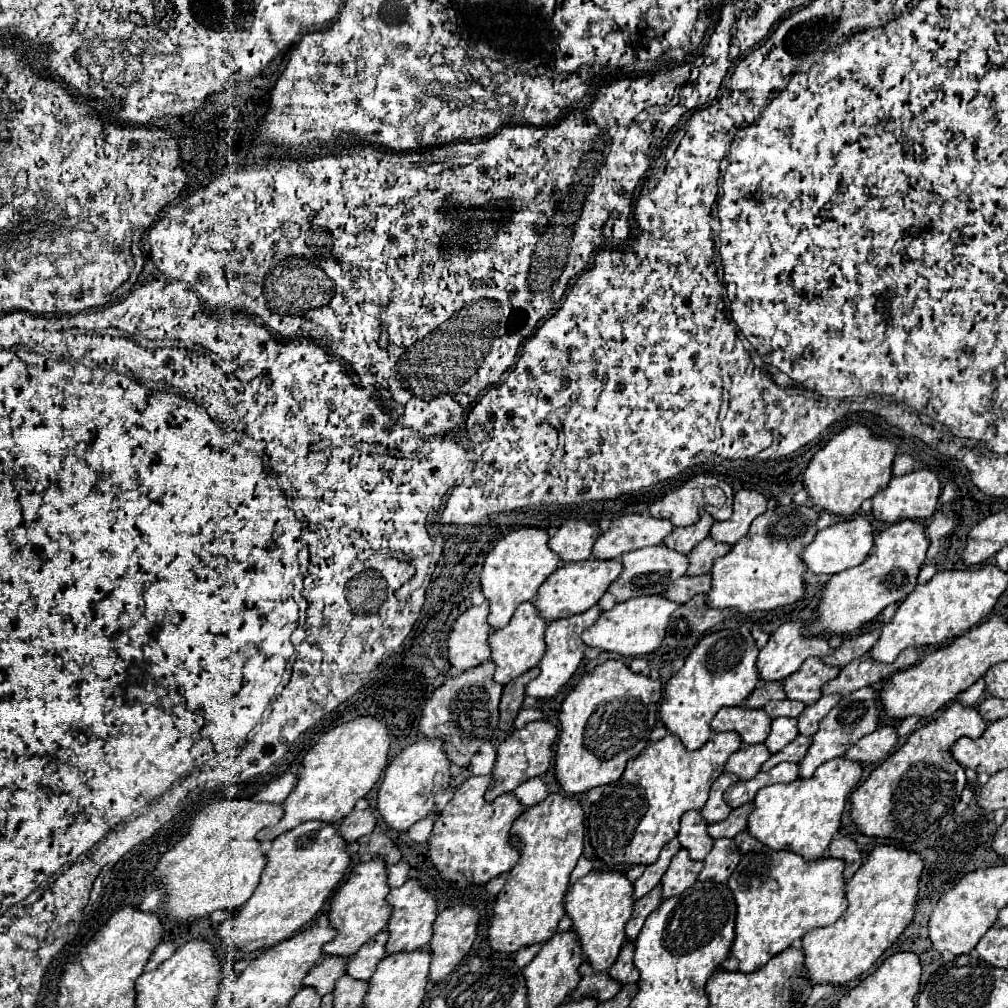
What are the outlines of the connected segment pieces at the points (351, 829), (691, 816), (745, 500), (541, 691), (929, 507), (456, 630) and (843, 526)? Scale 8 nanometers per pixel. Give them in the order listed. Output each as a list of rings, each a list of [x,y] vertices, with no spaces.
[[[372,808],[350,812],[350,814],[340,822],[340,826],[338,826],[340,836],[342,836],[346,842],[356,842],[360,836],[370,834],[374,828],[376,828],[376,816],[374,816],[374,810],[372,810]]]
[[[690,810],[688,814],[684,814],[684,818],[680,820],[678,840],[694,860],[704,860],[712,850],[714,840],[708,834],[708,822],[704,820],[700,810]]]
[[[738,490],[734,496],[732,518],[716,522],[710,530],[710,538],[726,544],[736,544],[748,534],[752,520],[766,512],[766,502],[766,496],[756,490]]]
[[[592,606],[590,610],[582,612],[582,614],[574,614],[572,618],[560,618],[556,622],[550,622],[548,624],[548,630],[546,630],[546,654],[540,662],[540,674],[538,678],[534,678],[528,686],[526,686],[526,694],[528,696],[534,696],[534,698],[550,698],[554,696],[570,678],[572,674],[578,670],[582,658],[584,658],[584,650],[586,650],[586,644],[582,642],[582,632],[586,628],[590,628],[598,618],[600,618],[602,610],[600,606]]]
[[[914,470],[910,474],[904,474],[904,476],[894,476],[888,484],[886,490],[878,492],[874,498],[872,498],[872,512],[876,516],[876,520],[882,520],[882,522],[898,522],[898,520],[926,520],[930,518],[934,512],[936,512],[936,506],[938,506],[938,498],[940,498],[940,492],[942,492],[942,486],[940,486],[940,480],[938,476],[932,472],[932,470]]]
[[[490,604],[468,608],[456,622],[448,636],[448,660],[456,672],[474,668],[490,660],[490,624],[488,624]]]
[[[856,514],[848,520],[836,522],[828,528],[820,530],[816,534],[814,542],[804,550],[804,562],[806,562],[808,570],[814,574],[838,574],[842,570],[848,570],[848,568],[860,564],[868,556],[868,550],[872,550],[874,530],[876,528],[872,526],[872,522],[862,514]]]

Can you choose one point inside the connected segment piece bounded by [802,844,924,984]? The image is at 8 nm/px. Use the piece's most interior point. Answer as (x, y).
(882, 896)

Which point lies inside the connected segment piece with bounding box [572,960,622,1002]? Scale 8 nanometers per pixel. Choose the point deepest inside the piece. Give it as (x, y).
(598, 984)

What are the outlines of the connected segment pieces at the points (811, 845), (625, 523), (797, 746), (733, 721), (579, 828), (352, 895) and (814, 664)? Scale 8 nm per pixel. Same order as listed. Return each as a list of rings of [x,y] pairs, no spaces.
[[[844,756],[822,764],[812,778],[798,778],[788,784],[772,784],[758,790],[754,798],[754,812],[748,818],[748,832],[760,842],[776,848],[790,848],[808,860],[824,856],[832,836],[840,828],[846,798],[852,794],[862,778],[862,764],[846,760]]]
[[[628,514],[610,524],[610,528],[598,538],[592,554],[600,560],[618,560],[630,550],[662,544],[672,530],[674,524],[668,520],[650,514]]]
[[[800,734],[792,744],[788,744],[786,748],[782,748],[780,752],[772,754],[772,756],[764,762],[762,770],[770,770],[770,768],[774,768],[774,766],[780,764],[780,762],[802,762],[802,758],[806,756],[806,750],[808,750],[810,742],[812,742],[812,736],[802,736],[802,734]]]
[[[726,706],[722,708],[714,720],[712,730],[728,732],[734,730],[742,736],[746,744],[760,744],[770,734],[772,718],[766,714],[764,708],[742,708],[742,706]]]
[[[558,792],[548,794],[540,804],[526,808],[514,822],[512,836],[522,858],[510,870],[504,888],[496,896],[494,918],[488,928],[492,950],[508,954],[522,946],[546,942],[554,936],[558,922],[566,916],[564,898],[570,884],[568,878],[582,856],[584,832],[586,816],[582,804],[578,798],[562,796]]]
[[[382,856],[354,866],[348,872],[348,878],[342,882],[342,886],[332,896],[328,918],[330,918],[330,924],[338,928],[338,936],[324,946],[324,952],[330,956],[354,956],[356,950],[364,942],[368,942],[380,930],[384,930],[392,914],[392,906],[386,902],[388,892],[390,892],[388,866]]]
[[[808,658],[800,670],[784,678],[786,696],[790,700],[800,700],[806,706],[814,704],[822,696],[822,686],[828,680],[834,680],[840,674],[840,668],[824,664],[820,658]]]

